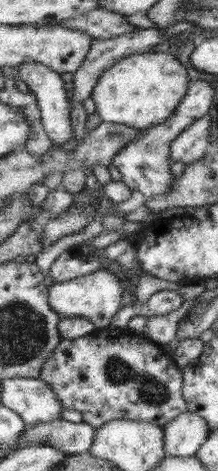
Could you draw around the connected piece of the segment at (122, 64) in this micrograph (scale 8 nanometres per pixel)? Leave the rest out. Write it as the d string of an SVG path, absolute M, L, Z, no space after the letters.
M157 50L146 51L120 59L105 71L92 98L96 102L96 114L102 121L123 123L140 130L170 119L186 96L186 83L186 69L172 55Z

